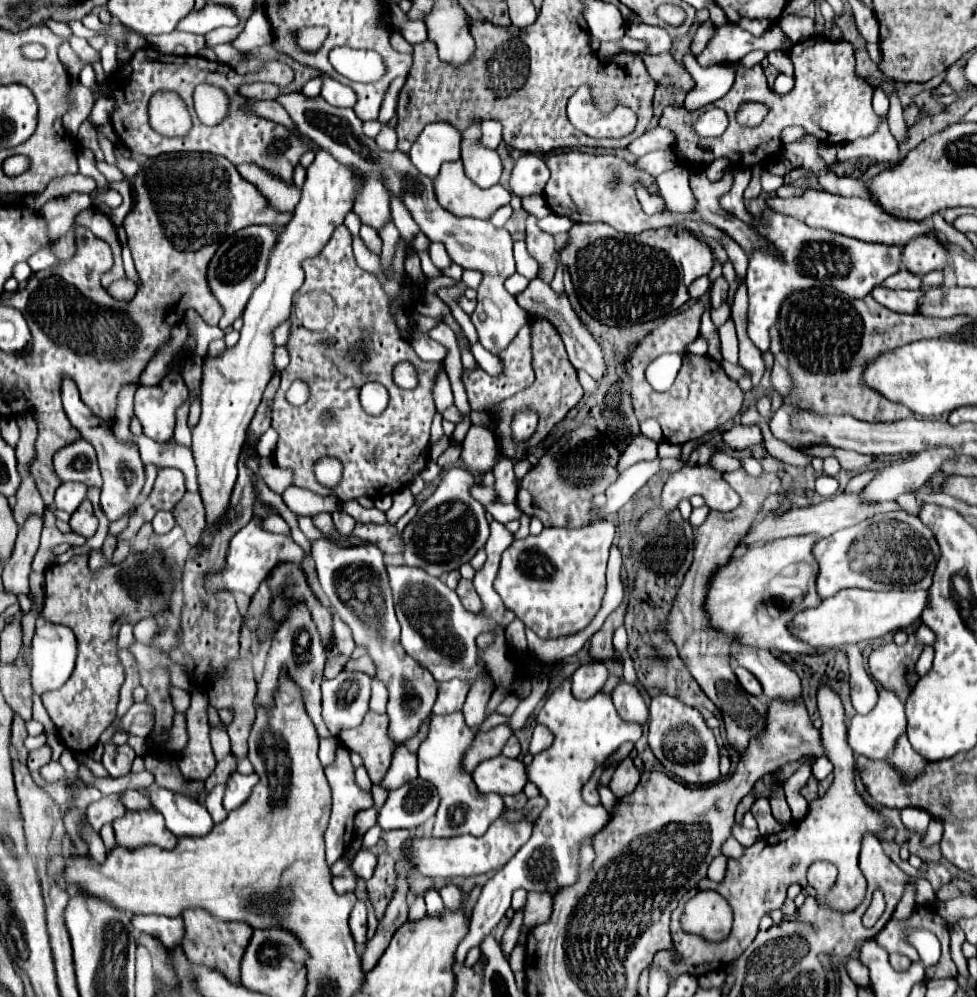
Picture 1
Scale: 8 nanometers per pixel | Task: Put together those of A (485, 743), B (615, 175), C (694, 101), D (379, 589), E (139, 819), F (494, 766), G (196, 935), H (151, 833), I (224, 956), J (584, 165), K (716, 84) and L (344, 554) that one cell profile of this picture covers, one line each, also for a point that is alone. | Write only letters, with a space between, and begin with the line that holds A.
A
B J
C K
D L
E H
F
G I

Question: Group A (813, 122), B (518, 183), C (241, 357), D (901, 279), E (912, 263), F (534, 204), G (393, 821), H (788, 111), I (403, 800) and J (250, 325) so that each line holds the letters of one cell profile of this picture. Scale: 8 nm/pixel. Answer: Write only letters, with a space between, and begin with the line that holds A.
A H
B
C J
D
E
F
G I

